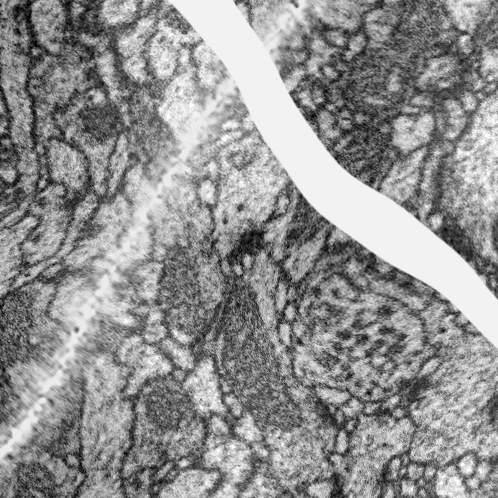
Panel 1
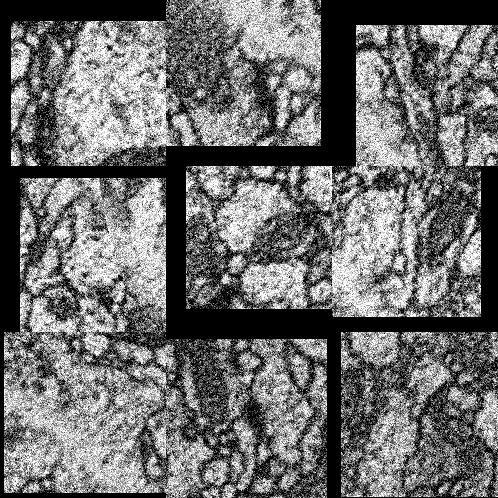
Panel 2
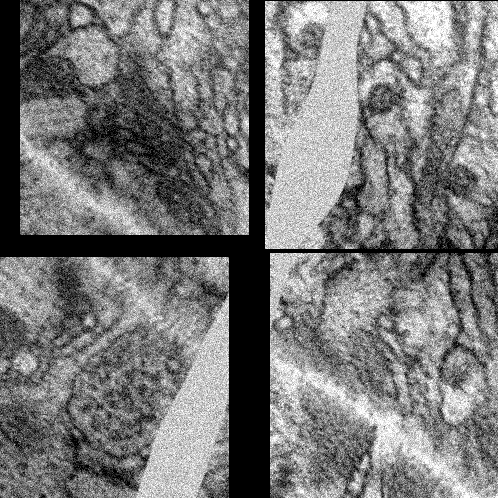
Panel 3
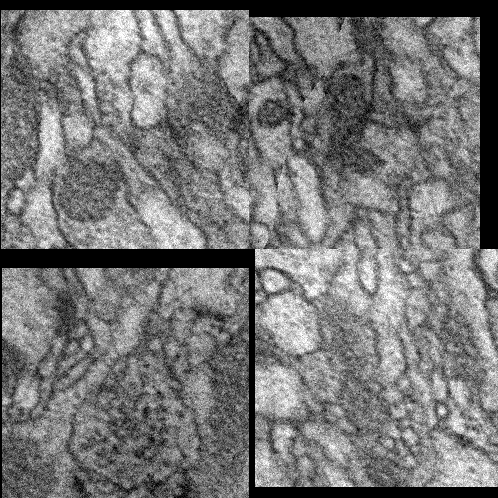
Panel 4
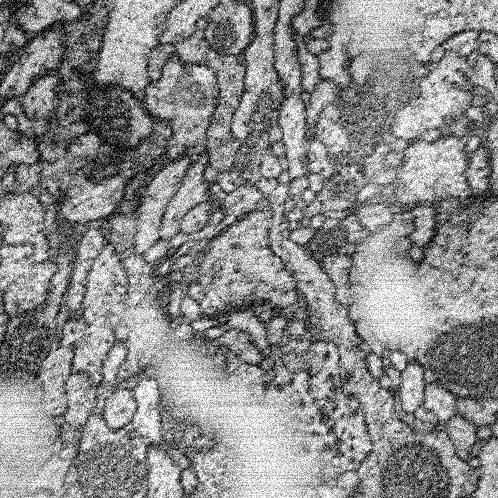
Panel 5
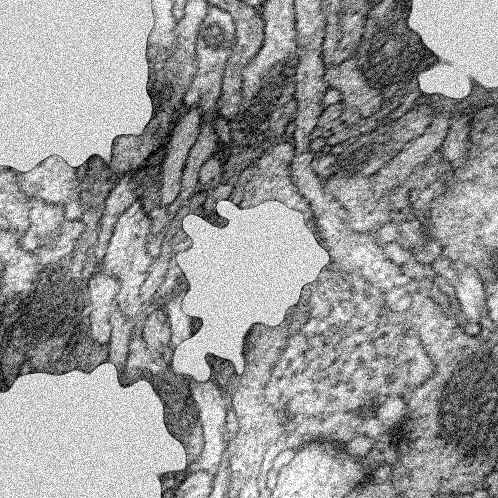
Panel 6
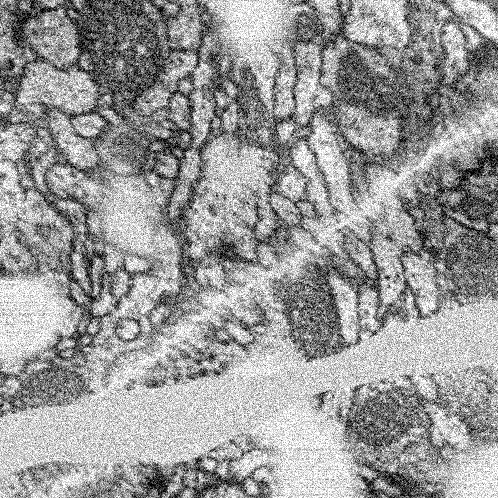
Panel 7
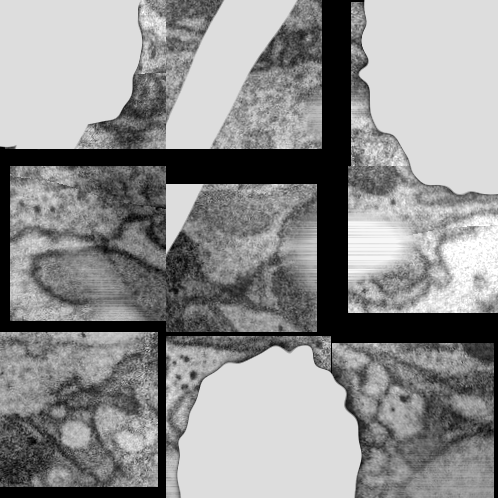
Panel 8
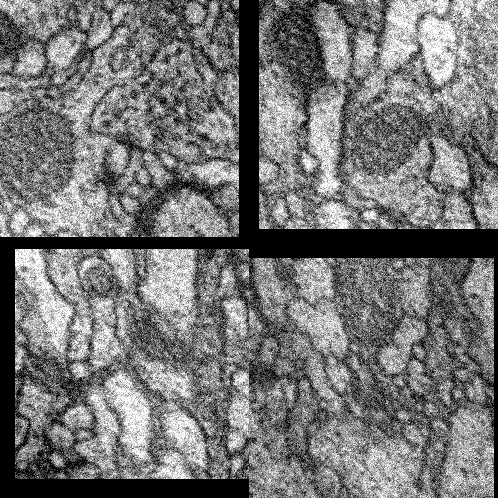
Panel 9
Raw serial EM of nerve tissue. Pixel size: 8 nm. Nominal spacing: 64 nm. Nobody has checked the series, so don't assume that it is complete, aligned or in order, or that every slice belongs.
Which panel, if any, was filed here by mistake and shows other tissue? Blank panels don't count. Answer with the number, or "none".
8

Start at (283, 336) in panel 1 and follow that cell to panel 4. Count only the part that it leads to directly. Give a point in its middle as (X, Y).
(181, 365)

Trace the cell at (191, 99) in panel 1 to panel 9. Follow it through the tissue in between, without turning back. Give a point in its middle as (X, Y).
(128, 401)

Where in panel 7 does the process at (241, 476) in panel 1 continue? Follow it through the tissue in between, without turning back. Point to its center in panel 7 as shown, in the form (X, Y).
(337, 401)

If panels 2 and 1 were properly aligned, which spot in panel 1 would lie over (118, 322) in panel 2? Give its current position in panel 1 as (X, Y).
(152, 305)

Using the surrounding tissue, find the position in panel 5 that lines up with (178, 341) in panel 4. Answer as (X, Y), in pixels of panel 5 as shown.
(271, 330)

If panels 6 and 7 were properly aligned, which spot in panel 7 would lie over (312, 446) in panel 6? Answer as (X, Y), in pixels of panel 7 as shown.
(224, 486)

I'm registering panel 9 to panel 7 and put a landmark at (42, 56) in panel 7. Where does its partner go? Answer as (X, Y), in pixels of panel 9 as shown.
(302, 295)

